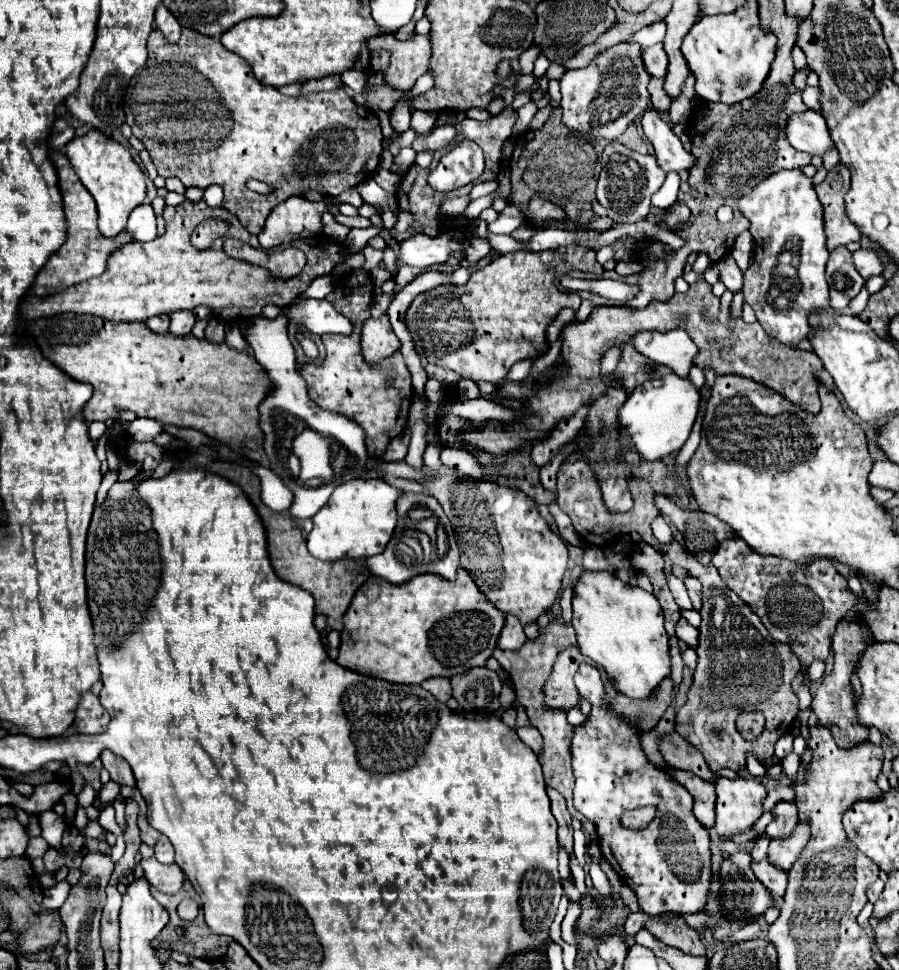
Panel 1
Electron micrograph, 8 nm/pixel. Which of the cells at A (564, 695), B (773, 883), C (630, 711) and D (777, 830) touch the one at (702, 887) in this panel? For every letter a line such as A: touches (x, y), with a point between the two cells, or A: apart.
A: touches (576, 672)
B: apart
C: touches (626, 717)
D: apart

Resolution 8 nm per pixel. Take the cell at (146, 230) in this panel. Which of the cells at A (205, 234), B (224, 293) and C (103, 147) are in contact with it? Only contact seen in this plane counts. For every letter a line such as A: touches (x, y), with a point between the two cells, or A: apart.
A: apart
B: touches (145, 241)
C: touches (130, 213)

